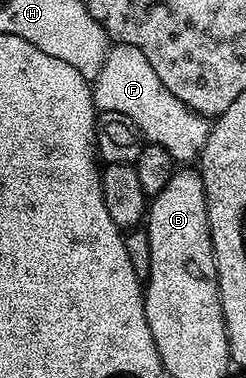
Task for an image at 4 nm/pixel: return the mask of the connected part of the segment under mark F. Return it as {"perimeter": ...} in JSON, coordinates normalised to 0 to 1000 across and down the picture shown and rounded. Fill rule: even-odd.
{"perimeter":[[[492,111],[439,130],[427,169],[411,169],[411,190],[378,209],[378,246],[390,294],[496,296],[524,307],[524,317],[541,317],[541,328],[557,328],[557,339],[581,352],[585,368],[618,386],[671,392],[671,402],[687,402],[687,413],[703,413],[715,431],[789,431],[821,407],[841,365],[858,357],[862,325],[736,275],[736,265],[720,265],[720,254],[703,254],[703,243],[687,243],[687,233],[654,222],[654,201],[638,201],[638,190],[622,190],[622,169],[589,159],[589,138],[573,138],[573,127],[541,127],[541,116]]]}

